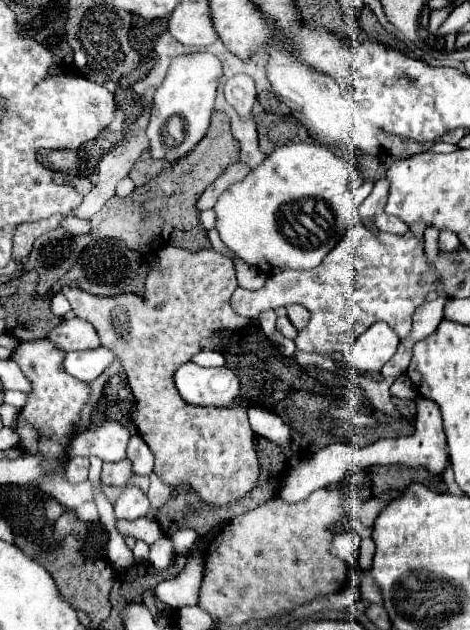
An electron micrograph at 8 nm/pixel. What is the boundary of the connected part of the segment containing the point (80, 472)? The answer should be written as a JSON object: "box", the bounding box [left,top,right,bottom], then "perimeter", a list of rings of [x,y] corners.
{"box":[66,458,90,484],"perimeter":[[[70,458],[68,466],[66,466],[66,478],[72,484],[84,482],[88,478],[88,468],[90,468],[88,458]]]}

